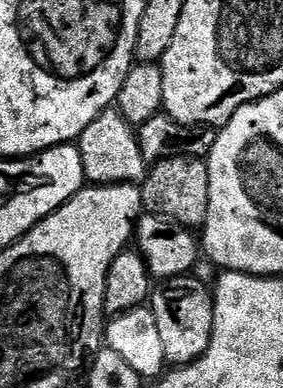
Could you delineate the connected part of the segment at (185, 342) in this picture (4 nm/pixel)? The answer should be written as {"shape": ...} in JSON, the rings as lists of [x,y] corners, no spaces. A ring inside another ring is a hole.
{"shape":[[[189,273],[157,282],[152,288],[150,306],[154,321],[158,321],[168,363],[173,368],[193,363],[202,357],[202,353],[206,353],[214,329],[214,305],[212,291],[205,280],[197,279],[195,274]]]}

